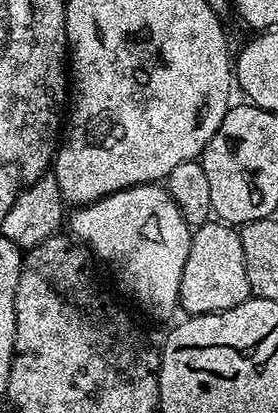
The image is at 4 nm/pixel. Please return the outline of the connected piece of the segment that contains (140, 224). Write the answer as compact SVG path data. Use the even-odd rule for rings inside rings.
M147 182L141 186L131 186L114 192L87 206L77 206L67 215L66 226L69 226L71 237L83 244L93 255L104 262L120 269L124 282L136 293L136 298L152 310L161 310L168 314L177 309L180 301L182 268L186 268L186 256L190 256L193 227L182 216L178 204L163 185Z

